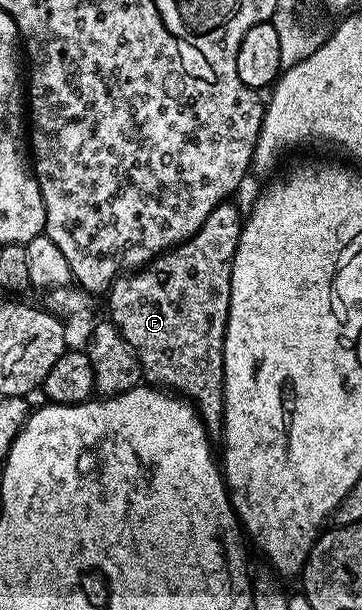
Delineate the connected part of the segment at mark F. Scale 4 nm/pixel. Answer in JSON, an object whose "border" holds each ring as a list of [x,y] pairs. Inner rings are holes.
{"border":[[[228,200],[213,208],[199,231],[192,238],[186,238],[180,246],[165,251],[134,272],[116,277],[109,291],[111,299],[107,302],[111,309],[109,321],[121,332],[121,336],[125,336],[129,348],[133,348],[143,369],[143,378],[152,387],[186,398],[199,411],[203,427],[211,436],[219,436],[223,432],[223,337],[227,331],[231,299],[233,256],[237,252],[245,221],[244,215],[239,215],[233,203]]]}

